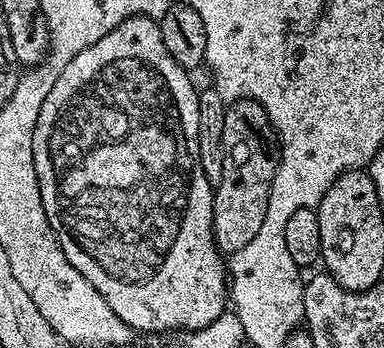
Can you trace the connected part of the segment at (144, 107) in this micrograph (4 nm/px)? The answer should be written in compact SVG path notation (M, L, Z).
M134 16L109 30L101 42L93 42L93 46L81 50L81 54L77 54L77 58L61 70L57 82L53 82L53 90L49 90L41 106L41 114L33 130L33 166L41 202L57 242L61 250L65 250L65 258L69 258L82 276L93 282L101 298L109 302L113 314L117 314L128 329L135 331L136 328L139 332L175 332L178 328L198 330L209 326L229 304L229 272L225 267L224 253L219 251L213 234L215 194L209 178L205 178L199 157L199 92L187 76L190 76L188 69L173 62L169 50L165 50L158 23L147 16Z

